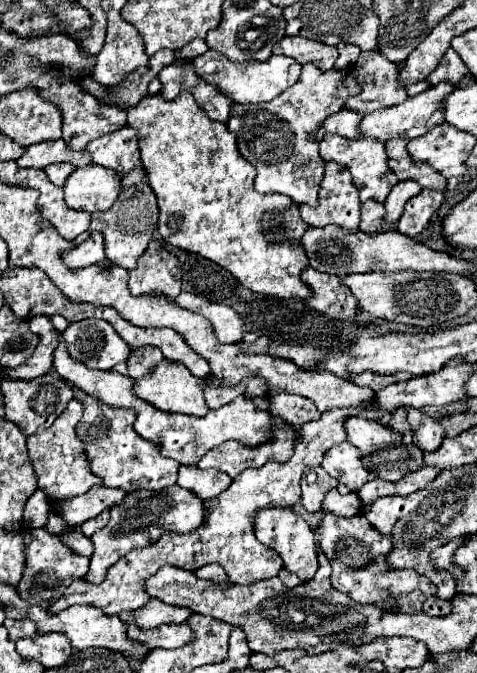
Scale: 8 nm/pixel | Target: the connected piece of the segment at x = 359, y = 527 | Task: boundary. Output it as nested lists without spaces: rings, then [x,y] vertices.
[[[323,514],[317,536],[323,554],[333,566],[331,586],[357,604],[371,604],[371,606],[387,606],[387,596],[395,598],[393,610],[397,614],[417,614],[423,612],[423,600],[435,596],[437,586],[427,578],[419,576],[415,570],[389,570],[387,568],[387,554],[393,548],[393,536],[377,532],[361,514],[351,518],[339,518],[335,514]]]

